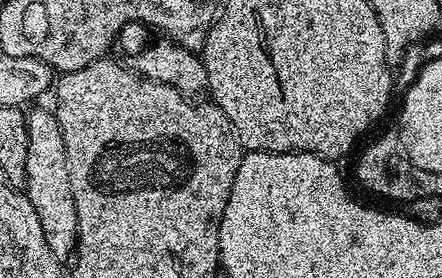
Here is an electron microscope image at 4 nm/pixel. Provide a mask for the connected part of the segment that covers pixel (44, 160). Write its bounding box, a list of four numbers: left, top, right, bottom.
[24,106,77,261]

